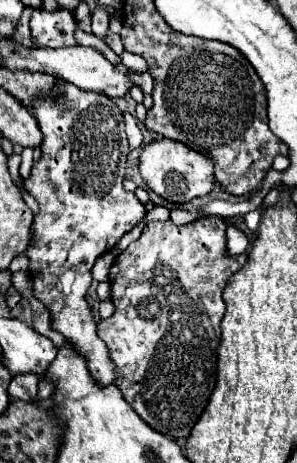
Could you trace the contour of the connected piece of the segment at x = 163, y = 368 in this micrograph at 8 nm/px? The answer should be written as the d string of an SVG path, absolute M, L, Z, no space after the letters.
M217 216L187 226L175 226L171 220L151 222L141 232L141 238L131 242L127 250L115 258L109 274L115 314L97 324L97 334L107 344L111 360L121 372L117 386L123 398L153 430L173 440L189 436L203 414L217 380L215 348L219 346L219 322L225 312L221 292L229 276L245 264L245 254L227 258L225 228L225 222Z

